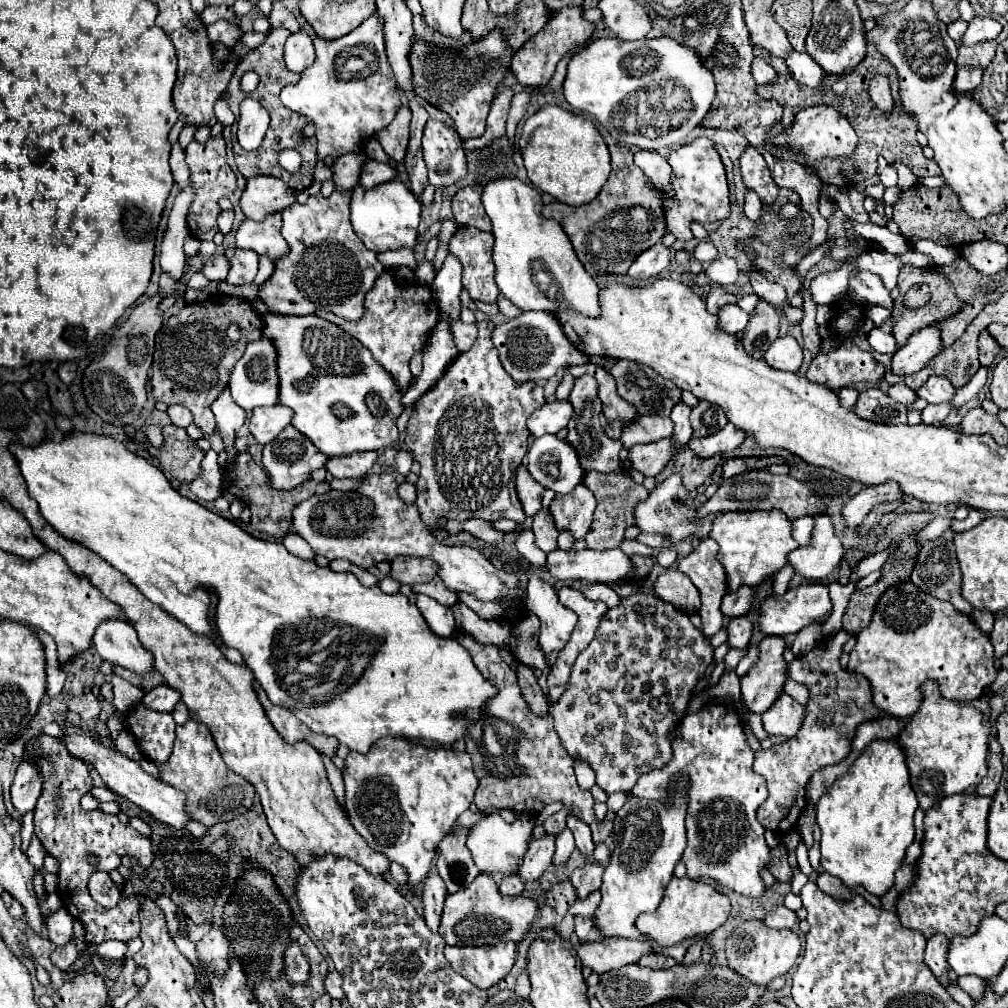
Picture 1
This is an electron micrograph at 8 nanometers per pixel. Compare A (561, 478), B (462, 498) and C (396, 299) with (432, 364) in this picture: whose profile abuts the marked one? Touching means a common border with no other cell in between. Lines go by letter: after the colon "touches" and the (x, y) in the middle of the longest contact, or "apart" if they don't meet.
A: apart
B: touches (437, 380)
C: touches (429, 335)

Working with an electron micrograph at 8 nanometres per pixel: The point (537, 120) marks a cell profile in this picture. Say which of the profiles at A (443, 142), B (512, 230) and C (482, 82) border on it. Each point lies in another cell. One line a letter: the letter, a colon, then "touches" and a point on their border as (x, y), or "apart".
A: apart
B: touches (535, 186)
C: apart

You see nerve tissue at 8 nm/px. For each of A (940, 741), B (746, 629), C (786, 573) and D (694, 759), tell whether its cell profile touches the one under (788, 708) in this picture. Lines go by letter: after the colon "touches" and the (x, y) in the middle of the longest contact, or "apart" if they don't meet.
A: apart
B: apart
C: apart
D: apart

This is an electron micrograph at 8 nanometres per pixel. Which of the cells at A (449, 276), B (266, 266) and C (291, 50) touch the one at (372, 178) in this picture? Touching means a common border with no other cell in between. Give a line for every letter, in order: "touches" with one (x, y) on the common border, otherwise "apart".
A: apart
B: apart
C: apart

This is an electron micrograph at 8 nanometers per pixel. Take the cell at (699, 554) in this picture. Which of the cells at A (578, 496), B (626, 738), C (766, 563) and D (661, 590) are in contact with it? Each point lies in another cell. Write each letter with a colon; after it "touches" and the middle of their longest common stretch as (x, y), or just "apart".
A: apart
B: touches (703, 634)
C: touches (719, 561)
D: touches (693, 585)

